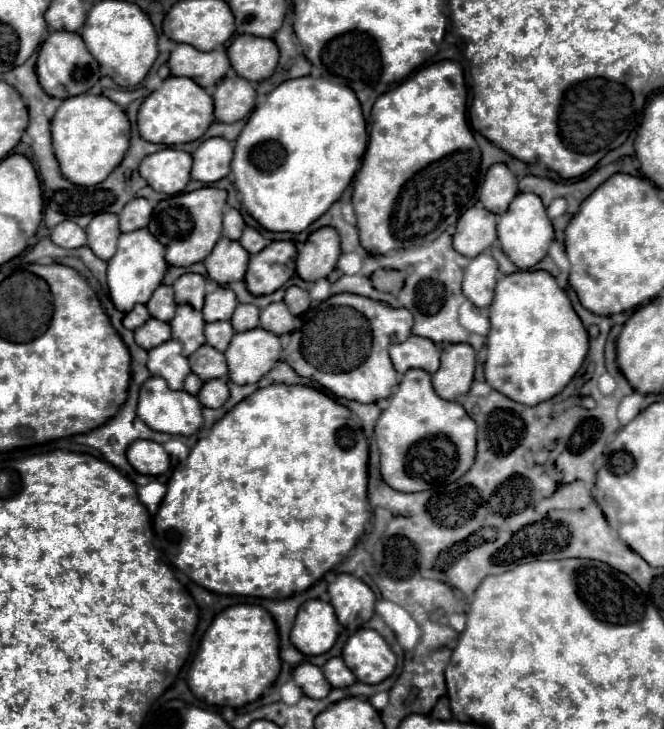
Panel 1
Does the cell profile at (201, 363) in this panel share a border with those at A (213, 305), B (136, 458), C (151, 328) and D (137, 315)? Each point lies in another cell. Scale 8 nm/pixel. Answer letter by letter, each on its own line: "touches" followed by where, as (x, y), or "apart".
A: apart
B: apart
C: apart
D: apart

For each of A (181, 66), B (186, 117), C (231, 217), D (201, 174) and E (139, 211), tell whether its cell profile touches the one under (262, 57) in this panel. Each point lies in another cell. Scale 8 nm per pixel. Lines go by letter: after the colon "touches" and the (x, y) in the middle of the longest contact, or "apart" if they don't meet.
A: touches (228, 56)
B: apart
C: apart
D: apart
E: apart

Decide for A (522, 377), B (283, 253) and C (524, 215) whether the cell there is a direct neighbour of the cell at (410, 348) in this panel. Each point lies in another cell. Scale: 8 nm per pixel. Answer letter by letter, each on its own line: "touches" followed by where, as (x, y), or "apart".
A: apart
B: apart
C: apart

